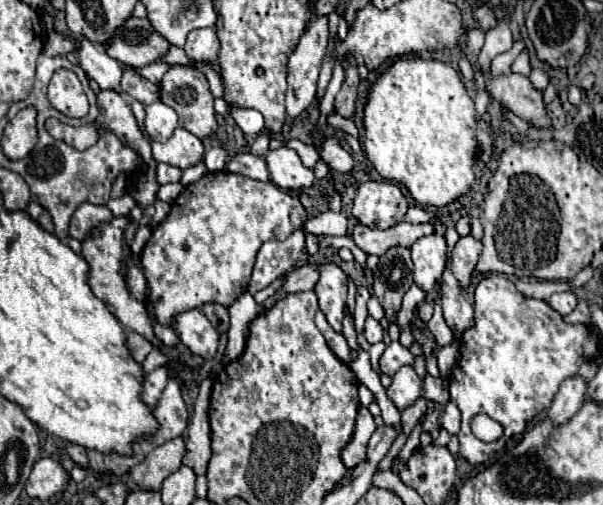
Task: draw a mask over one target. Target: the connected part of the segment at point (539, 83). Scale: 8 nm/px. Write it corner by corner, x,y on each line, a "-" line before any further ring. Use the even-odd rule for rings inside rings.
535,68
531,70
529,79
535,88
544,91
548,85
548,75
543,71
542,68

